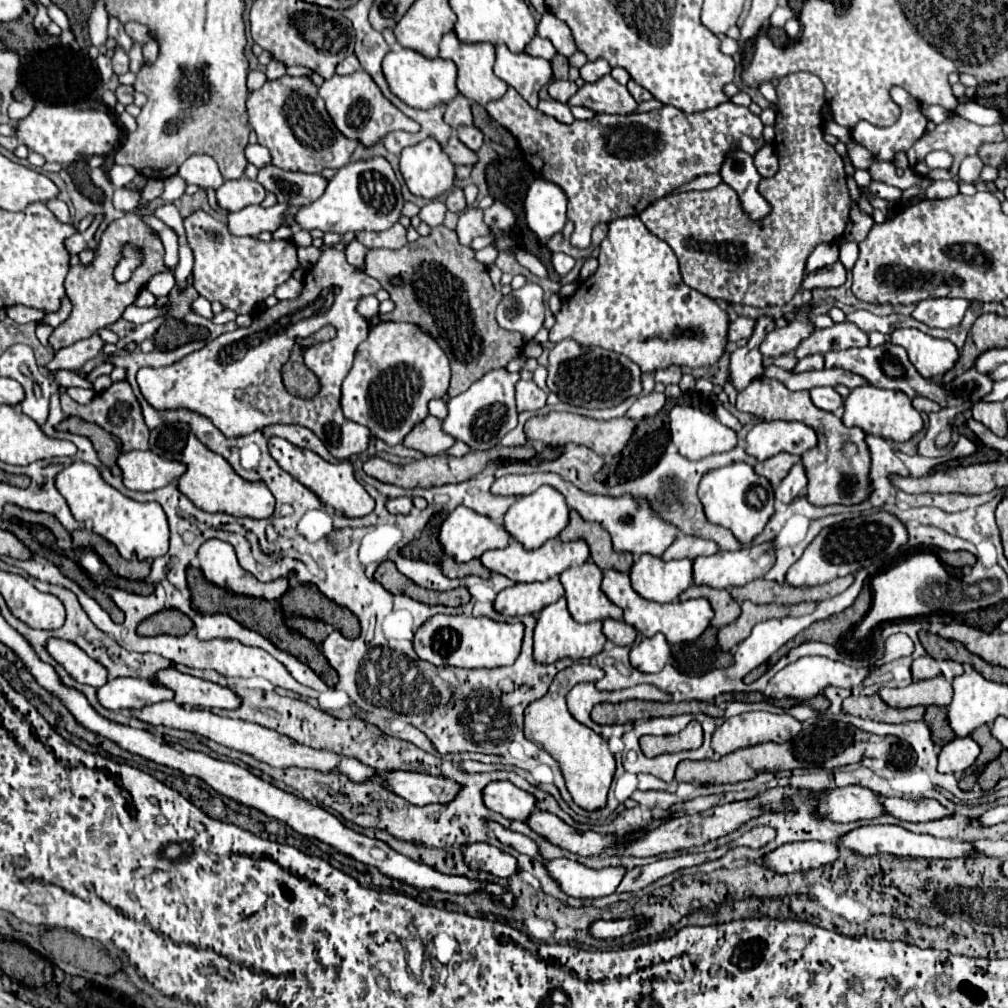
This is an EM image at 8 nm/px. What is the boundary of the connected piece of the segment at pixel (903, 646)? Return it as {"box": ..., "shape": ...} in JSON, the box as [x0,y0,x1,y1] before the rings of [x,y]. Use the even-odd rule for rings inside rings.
{"box":[882,633,914,663],"shape":[[[896,633],[896,635],[892,635],[892,637],[886,639],[886,643],[884,643],[884,655],[882,657],[884,657],[884,663],[888,663],[888,661],[894,661],[898,657],[906,657],[912,651],[914,651],[912,639],[908,635],[904,635],[904,633]]]}

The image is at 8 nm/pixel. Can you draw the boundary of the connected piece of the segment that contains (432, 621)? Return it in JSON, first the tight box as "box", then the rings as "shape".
{"box":[414,615,524,667],"shape":[[[434,615],[420,625],[414,635],[414,651],[420,659],[442,667],[496,667],[512,665],[520,655],[524,637],[524,623],[500,623],[490,617],[468,617],[468,615]]]}

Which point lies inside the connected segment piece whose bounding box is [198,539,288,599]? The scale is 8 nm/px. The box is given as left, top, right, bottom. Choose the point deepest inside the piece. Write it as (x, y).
(218, 562)

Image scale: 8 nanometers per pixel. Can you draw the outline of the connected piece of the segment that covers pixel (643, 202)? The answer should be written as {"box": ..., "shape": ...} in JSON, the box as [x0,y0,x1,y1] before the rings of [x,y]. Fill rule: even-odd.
{"box":[486,87,764,249],"shape":[[[508,87],[506,95],[490,101],[486,105],[486,111],[492,119],[496,119],[500,125],[504,125],[520,143],[520,149],[526,157],[526,161],[534,167],[534,171],[560,185],[562,191],[568,197],[568,219],[574,221],[576,229],[570,237],[570,245],[576,249],[588,249],[592,227],[598,223],[610,223],[618,217],[628,215],[640,215],[652,201],[664,197],[672,189],[700,177],[706,173],[718,173],[720,165],[730,149],[738,145],[740,149],[748,151],[750,155],[756,153],[764,145],[762,139],[762,121],[758,115],[752,115],[748,107],[740,107],[734,103],[722,103],[714,109],[702,111],[698,115],[684,115],[680,109],[672,105],[664,105],[660,109],[638,113],[638,115],[596,115],[592,121],[574,121],[572,125],[564,125],[558,121],[552,121],[552,117],[540,113],[538,109],[532,109],[516,89]]]}

